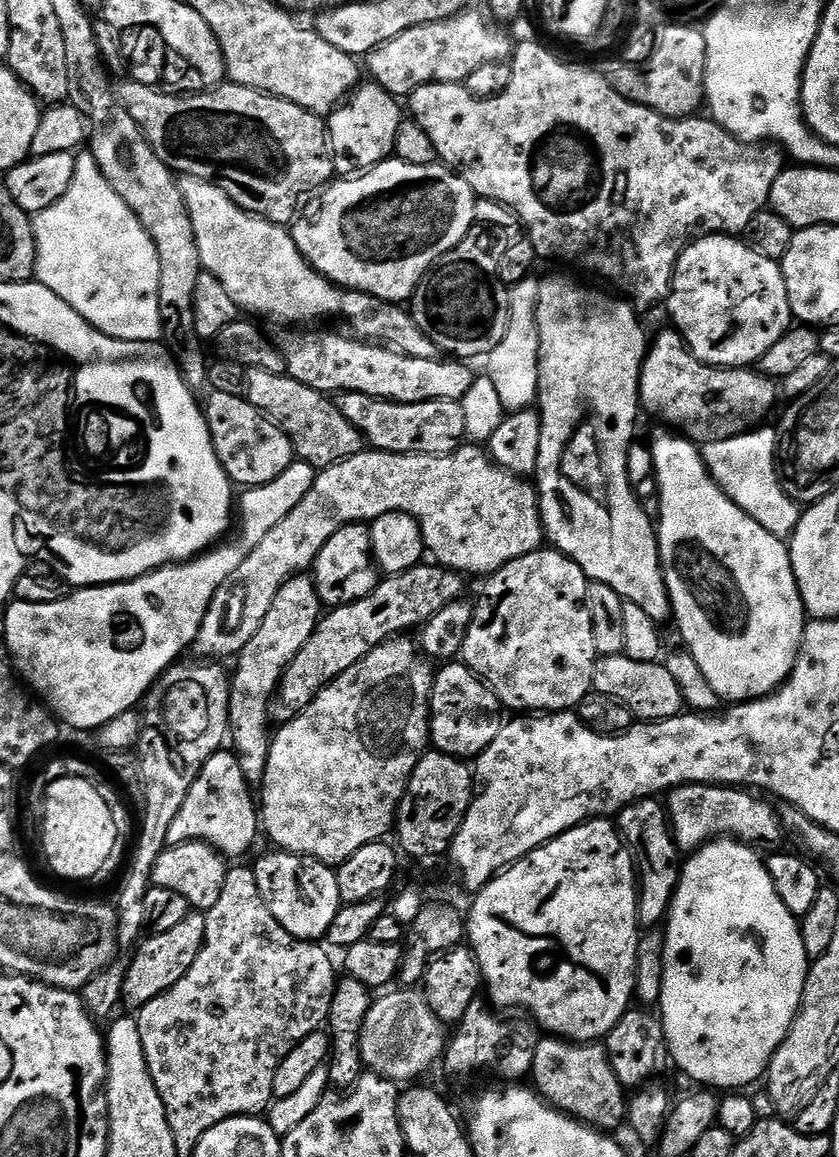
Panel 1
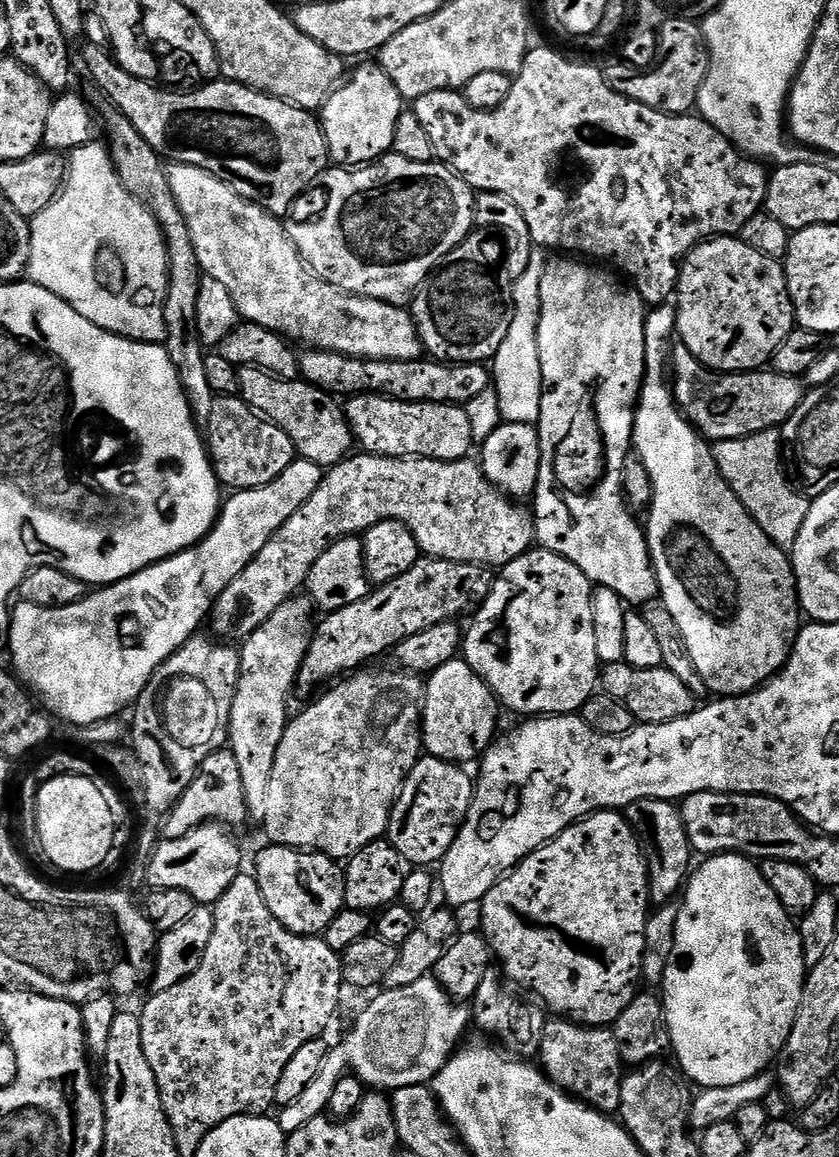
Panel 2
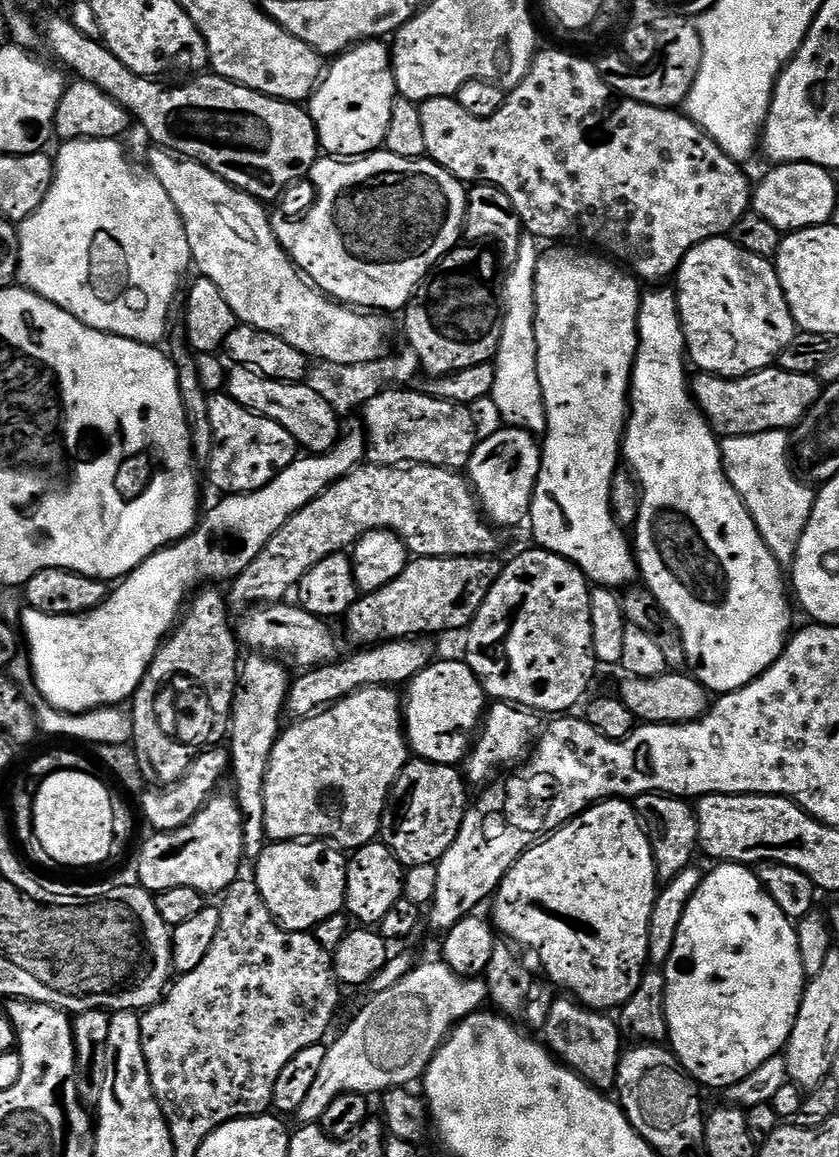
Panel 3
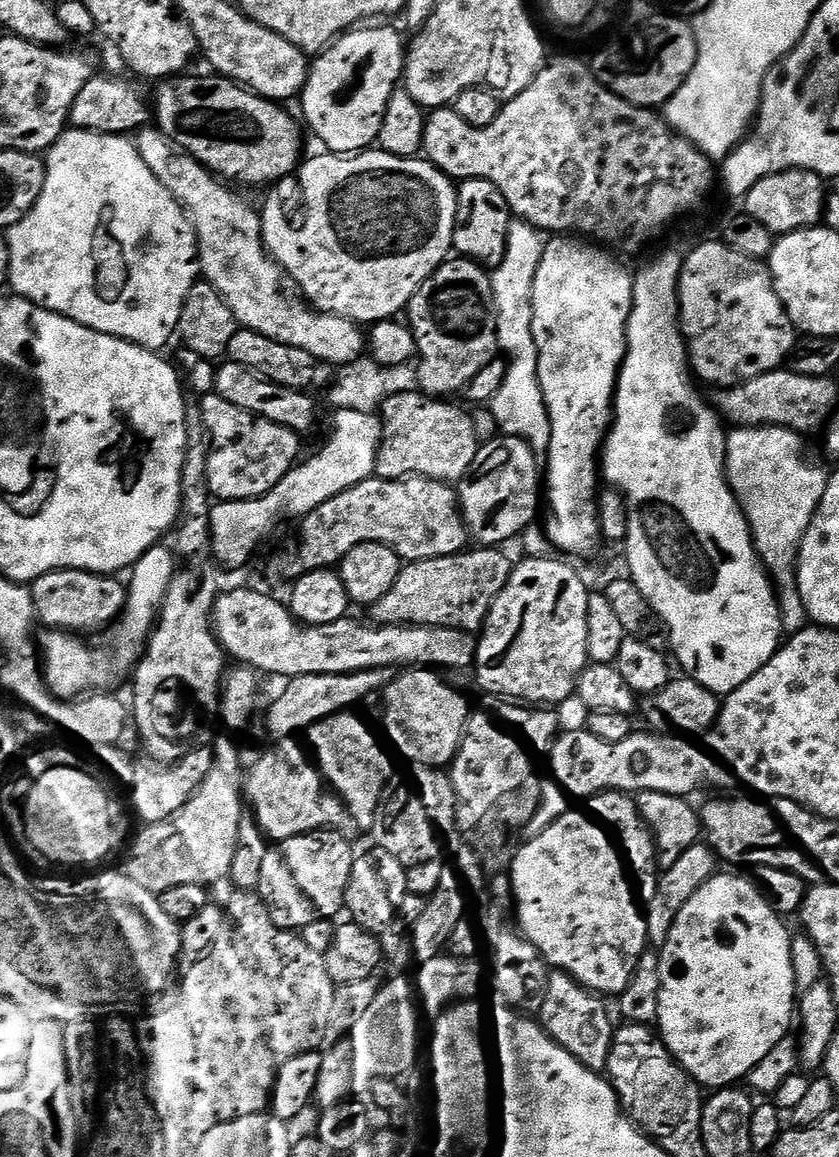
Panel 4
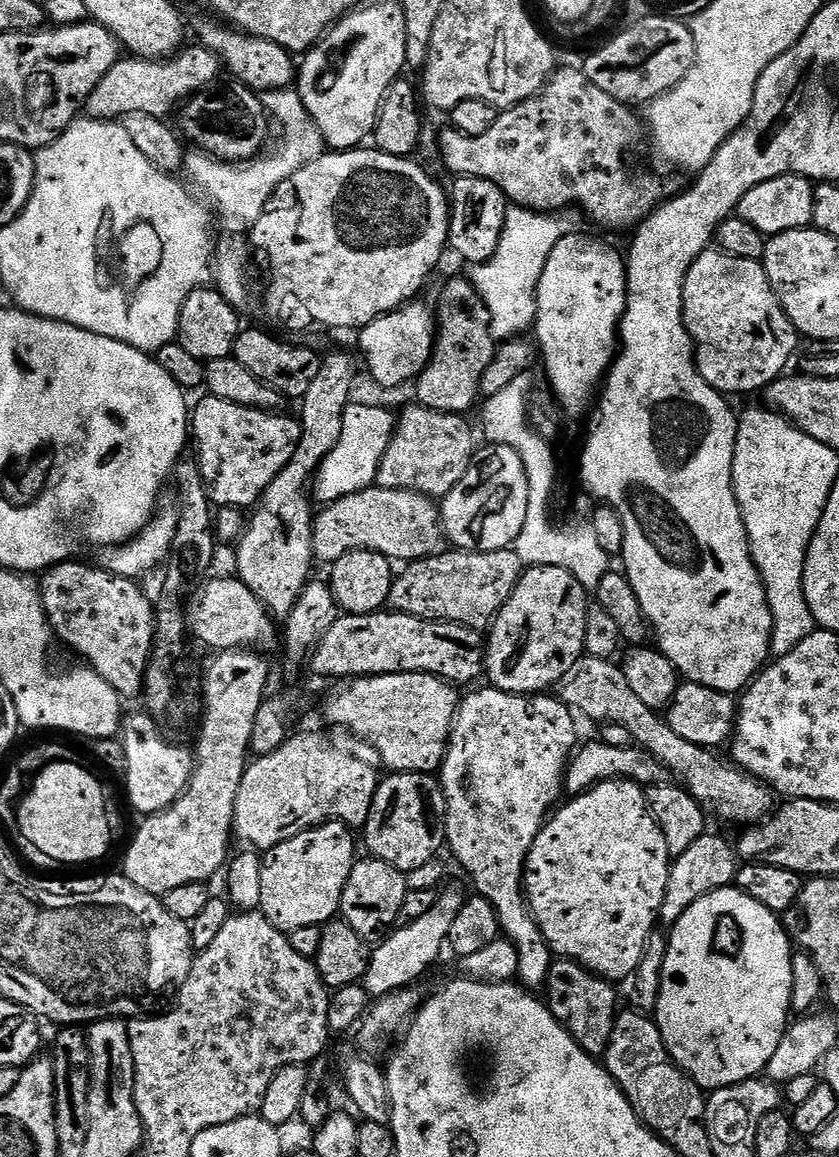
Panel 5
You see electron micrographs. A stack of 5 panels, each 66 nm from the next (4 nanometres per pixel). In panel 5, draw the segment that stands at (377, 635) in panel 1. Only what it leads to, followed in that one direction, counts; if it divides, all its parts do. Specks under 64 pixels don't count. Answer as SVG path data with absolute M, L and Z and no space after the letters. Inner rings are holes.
M512 548L493 552L444 550L425 560L413 560L392 582L391 611L405 612L423 620L443 620L484 634L506 606L518 586L525 565Z

